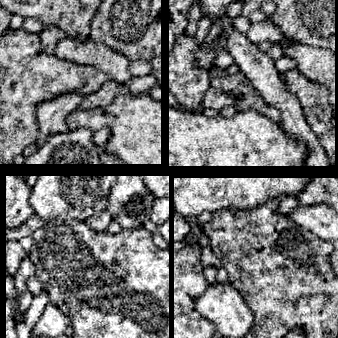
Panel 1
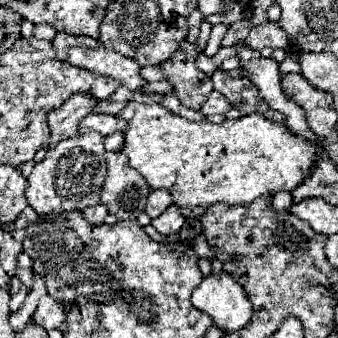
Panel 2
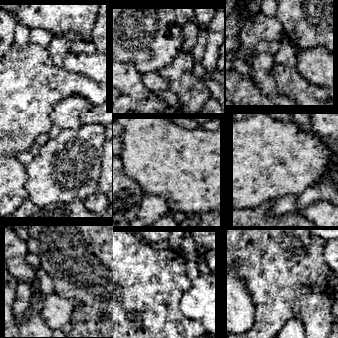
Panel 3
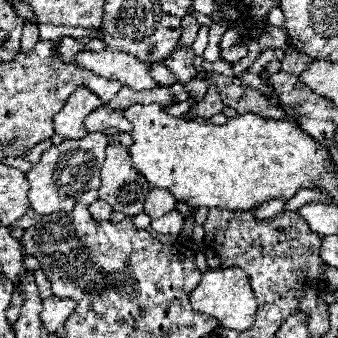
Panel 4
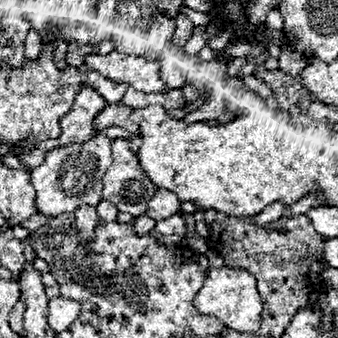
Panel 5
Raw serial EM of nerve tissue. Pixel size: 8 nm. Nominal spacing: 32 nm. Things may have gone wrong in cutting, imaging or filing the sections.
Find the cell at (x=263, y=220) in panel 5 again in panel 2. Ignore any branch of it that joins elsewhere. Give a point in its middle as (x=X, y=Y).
(x=282, y=200)

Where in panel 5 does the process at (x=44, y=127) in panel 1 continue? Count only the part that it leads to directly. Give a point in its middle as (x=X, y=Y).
(x=77, y=126)

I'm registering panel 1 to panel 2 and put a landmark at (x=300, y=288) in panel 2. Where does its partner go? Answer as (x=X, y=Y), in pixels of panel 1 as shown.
(x=304, y=296)

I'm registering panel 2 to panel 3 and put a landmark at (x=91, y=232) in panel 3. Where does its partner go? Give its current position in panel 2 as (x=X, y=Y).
(x=86, y=233)

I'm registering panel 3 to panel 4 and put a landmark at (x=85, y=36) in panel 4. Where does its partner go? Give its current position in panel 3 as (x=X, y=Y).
(x=78, y=40)

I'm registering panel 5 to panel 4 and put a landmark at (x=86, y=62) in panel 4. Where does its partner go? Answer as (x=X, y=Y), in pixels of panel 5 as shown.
(x=91, y=64)

